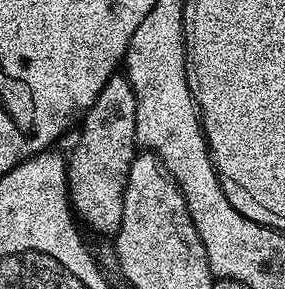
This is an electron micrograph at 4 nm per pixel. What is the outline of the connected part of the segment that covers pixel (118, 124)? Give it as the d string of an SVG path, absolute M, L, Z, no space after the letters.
M117 74L112 76L106 82L106 86L102 86L102 94L98 94L98 98L94 98L94 106L90 106L84 113L80 126L80 137L77 138L76 145L72 148L72 156L70 152L67 157L70 207L85 229L87 229L86 227L93 228L94 231L101 232L104 238L112 238L115 237L122 222L122 206L126 194L128 171L132 165L132 159L138 154L136 99L127 75Z

